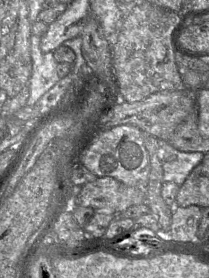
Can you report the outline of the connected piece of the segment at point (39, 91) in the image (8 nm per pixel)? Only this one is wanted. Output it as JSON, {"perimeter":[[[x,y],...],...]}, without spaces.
{"perimeter":[[[39,20],[32,25],[31,56],[33,69],[29,81],[30,96],[27,105],[35,105],[61,79],[57,72],[58,62],[54,52],[44,52],[42,49],[42,38],[47,30],[48,26]]]}

